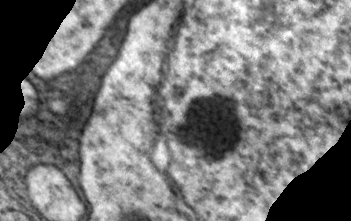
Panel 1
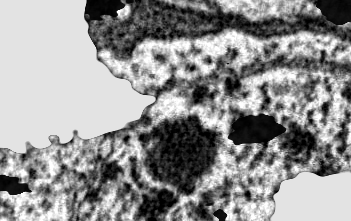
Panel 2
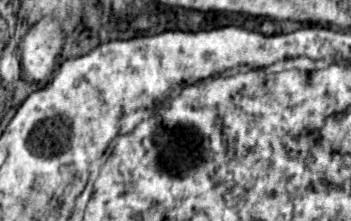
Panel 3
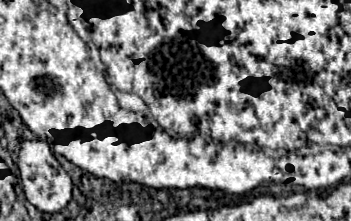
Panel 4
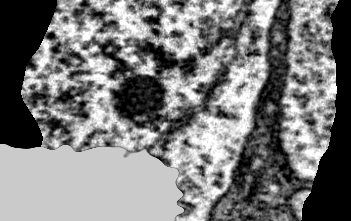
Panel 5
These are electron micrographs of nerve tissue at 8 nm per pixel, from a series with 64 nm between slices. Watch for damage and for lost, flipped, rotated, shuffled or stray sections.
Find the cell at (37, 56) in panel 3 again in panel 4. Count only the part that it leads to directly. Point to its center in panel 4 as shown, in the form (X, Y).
(45, 183)

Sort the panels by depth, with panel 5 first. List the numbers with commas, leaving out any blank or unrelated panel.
5, 3, 1, 4, 2

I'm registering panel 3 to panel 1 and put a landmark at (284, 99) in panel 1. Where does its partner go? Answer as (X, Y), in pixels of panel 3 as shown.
(240, 199)

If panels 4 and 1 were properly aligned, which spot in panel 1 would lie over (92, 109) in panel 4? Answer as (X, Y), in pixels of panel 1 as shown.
(137, 185)

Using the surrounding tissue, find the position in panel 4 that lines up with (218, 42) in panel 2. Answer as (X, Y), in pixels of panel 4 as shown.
(222, 177)

